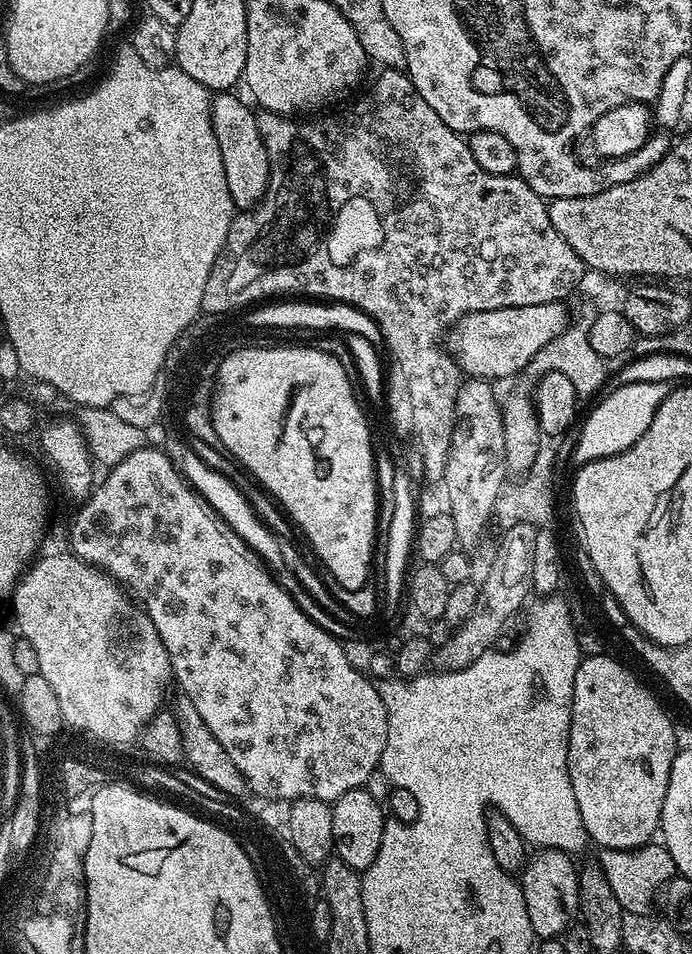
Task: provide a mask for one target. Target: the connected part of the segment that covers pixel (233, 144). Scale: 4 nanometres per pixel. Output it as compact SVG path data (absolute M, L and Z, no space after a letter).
M224 90L212 99L211 125L222 153L226 184L233 207L237 211L252 211L263 200L269 184L269 155L258 130L255 111L249 109L234 92Z

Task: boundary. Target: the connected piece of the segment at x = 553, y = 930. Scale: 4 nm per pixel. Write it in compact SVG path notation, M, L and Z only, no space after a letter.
M545 848L537 851L524 865L518 883L524 893L528 921L537 937L563 937L577 919L580 911L580 874L578 864L572 860L575 859L567 852Z

